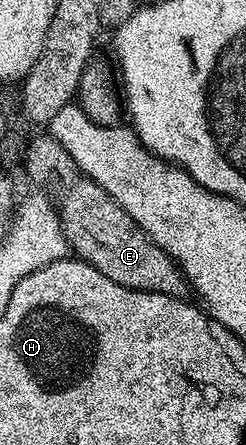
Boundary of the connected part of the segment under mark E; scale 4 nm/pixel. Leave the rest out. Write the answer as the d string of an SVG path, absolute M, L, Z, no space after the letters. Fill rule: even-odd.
M50 134L36 136L24 152L24 168L36 184L48 184L57 176L64 183L60 192L58 215L60 228L69 249L79 259L84 260L94 270L106 274L110 282L143 292L161 292L167 296L187 297L190 292L188 279L184 272L166 250L162 250L147 234L140 229L138 222L102 190L93 180L78 174L77 166L62 150L62 146Z

